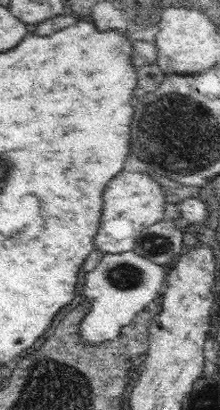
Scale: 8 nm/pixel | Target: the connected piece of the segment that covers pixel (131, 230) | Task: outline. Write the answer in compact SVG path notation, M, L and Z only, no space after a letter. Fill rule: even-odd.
M122 170L118 176L114 176L104 192L102 222L94 240L94 250L104 255L134 251L135 242L142 230L164 220L164 193L162 188L148 174L142 174L142 171Z

